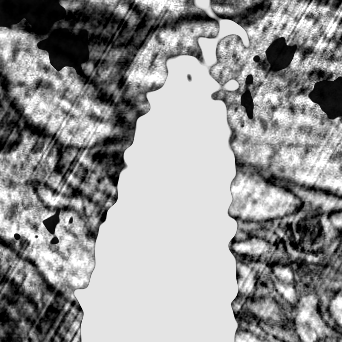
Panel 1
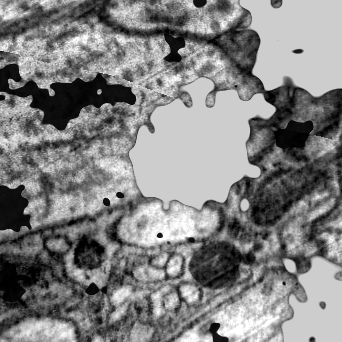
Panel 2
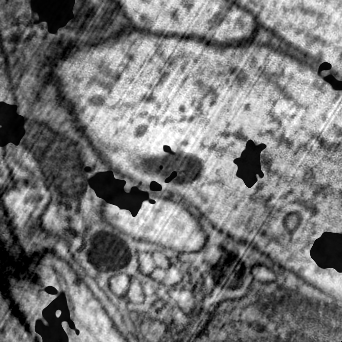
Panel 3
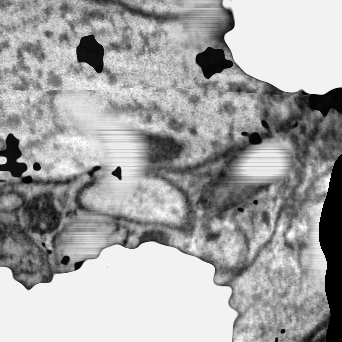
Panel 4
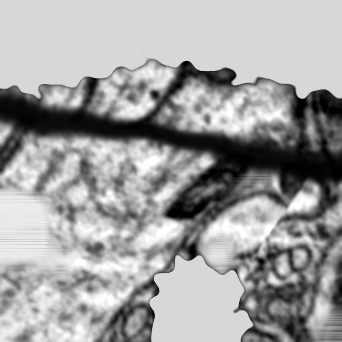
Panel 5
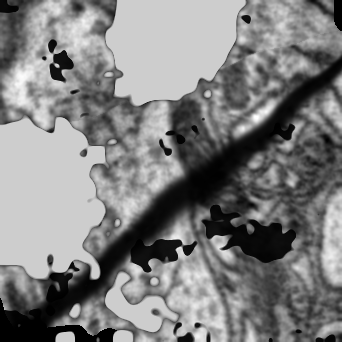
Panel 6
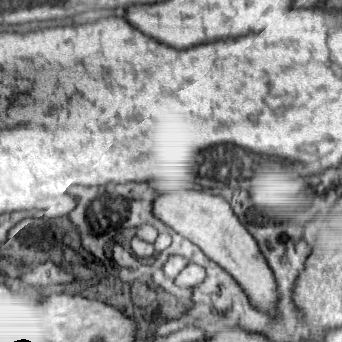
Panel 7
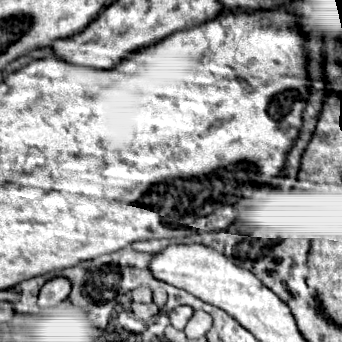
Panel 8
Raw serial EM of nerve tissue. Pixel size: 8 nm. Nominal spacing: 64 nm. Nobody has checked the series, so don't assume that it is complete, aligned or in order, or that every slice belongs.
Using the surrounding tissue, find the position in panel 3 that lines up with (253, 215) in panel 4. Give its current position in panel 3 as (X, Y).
(27, 189)

